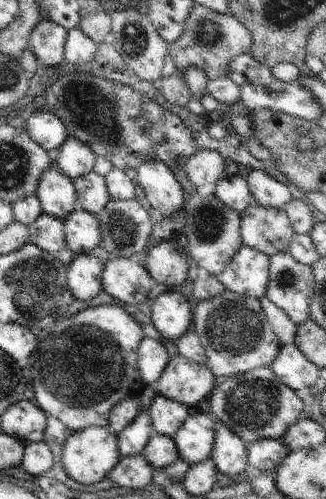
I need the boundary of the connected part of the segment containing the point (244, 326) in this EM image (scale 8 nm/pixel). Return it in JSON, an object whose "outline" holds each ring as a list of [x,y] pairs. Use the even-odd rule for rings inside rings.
{"outline":[[[226,290],[216,298],[199,303],[193,320],[195,333],[200,337],[200,344],[204,347],[206,358],[208,358],[206,366],[212,370],[216,378],[218,376],[229,377],[260,367],[270,367],[282,346],[268,323],[260,299],[254,298],[254,296],[240,295]]]}

